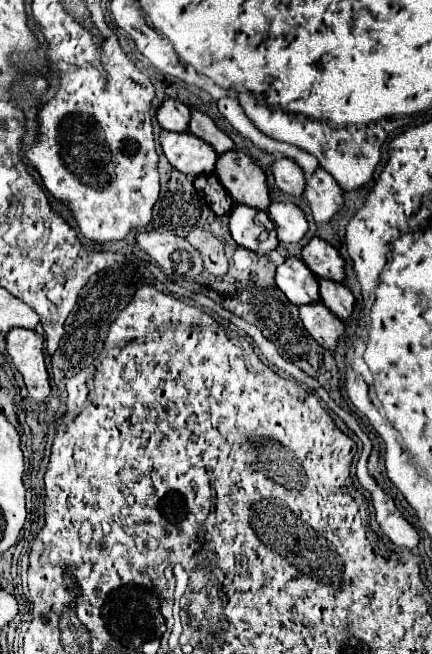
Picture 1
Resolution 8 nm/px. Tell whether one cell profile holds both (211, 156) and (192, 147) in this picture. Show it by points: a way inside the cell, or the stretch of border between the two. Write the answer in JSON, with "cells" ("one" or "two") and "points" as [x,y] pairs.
{"cells":"one","points":[[201,153]]}

